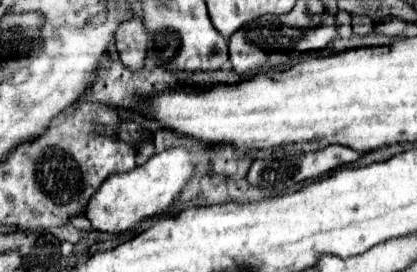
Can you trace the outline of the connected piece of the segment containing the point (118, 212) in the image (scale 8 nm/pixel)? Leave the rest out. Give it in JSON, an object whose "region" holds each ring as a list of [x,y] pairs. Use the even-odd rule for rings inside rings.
{"region":[[[184,146],[168,148],[162,154],[152,156],[144,166],[138,166],[122,174],[112,174],[108,180],[104,180],[104,184],[92,194],[92,200],[88,202],[84,216],[98,232],[126,232],[136,222],[164,212],[186,186],[186,182],[192,178],[192,172],[194,166],[190,162],[190,152]]]}

